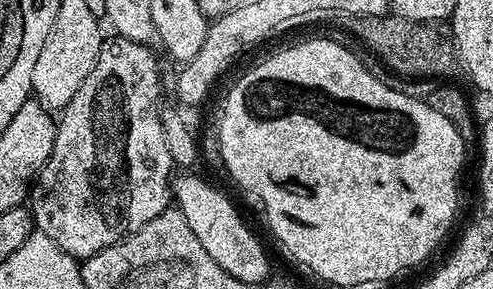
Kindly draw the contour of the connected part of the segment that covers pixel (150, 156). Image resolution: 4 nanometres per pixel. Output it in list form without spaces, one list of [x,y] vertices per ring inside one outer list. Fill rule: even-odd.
[[[113,35],[102,40],[99,59],[95,59],[95,67],[91,67],[91,75],[83,79],[83,87],[75,91],[75,99],[69,101],[66,109],[60,110],[59,120],[57,121],[57,134],[55,135],[55,147],[47,159],[45,166],[41,168],[40,175],[31,190],[31,212],[36,228],[43,235],[55,239],[63,251],[67,251],[72,257],[84,259],[111,247],[117,241],[122,241],[129,234],[139,231],[155,215],[159,215],[163,210],[170,208],[171,205],[171,174],[175,166],[171,159],[171,151],[167,147],[167,139],[163,135],[163,123],[161,122],[161,109],[157,105],[157,96],[161,89],[157,84],[161,81],[161,73],[157,70],[157,57],[153,54],[154,50],[143,43],[131,43],[131,39]]]

